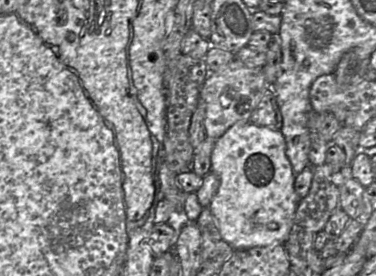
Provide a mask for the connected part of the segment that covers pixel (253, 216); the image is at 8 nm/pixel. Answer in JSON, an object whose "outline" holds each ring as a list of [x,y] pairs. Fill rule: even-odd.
{"outline":[[[250,121],[232,125],[215,141],[211,171],[220,178],[220,186],[208,208],[216,220],[222,238],[233,250],[284,244],[301,199],[294,189],[296,174],[286,154],[286,140],[281,131],[257,126]]]}

